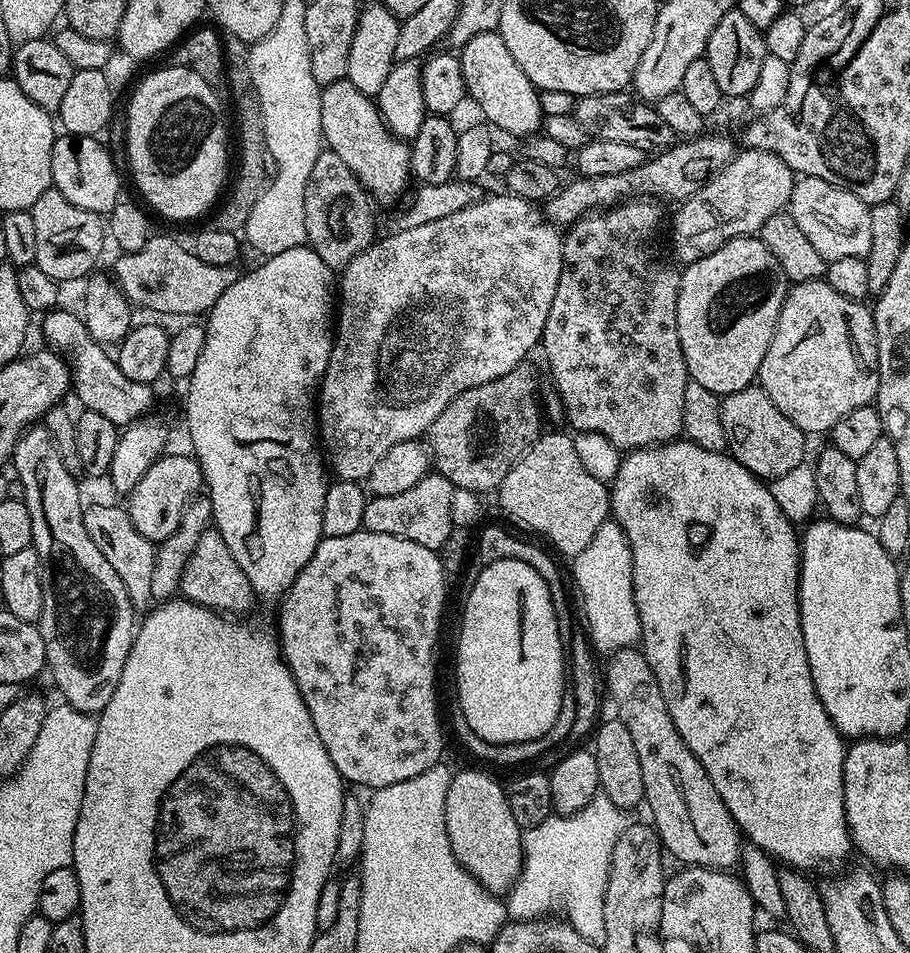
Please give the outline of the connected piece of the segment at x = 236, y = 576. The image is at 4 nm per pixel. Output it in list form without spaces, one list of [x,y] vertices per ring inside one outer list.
[[[209,530],[202,534],[192,557],[188,559],[188,565],[184,568],[180,579],[180,592],[183,599],[221,614],[248,612],[252,608],[252,603],[257,603],[258,600],[250,578],[246,578],[234,554],[230,554],[230,546],[226,546],[223,531],[220,530]]]

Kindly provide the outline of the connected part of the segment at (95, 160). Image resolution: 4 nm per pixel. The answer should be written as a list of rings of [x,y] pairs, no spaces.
[[[57,135],[52,143],[52,182],[64,197],[82,210],[107,214],[122,198],[120,172],[112,156],[94,136]]]

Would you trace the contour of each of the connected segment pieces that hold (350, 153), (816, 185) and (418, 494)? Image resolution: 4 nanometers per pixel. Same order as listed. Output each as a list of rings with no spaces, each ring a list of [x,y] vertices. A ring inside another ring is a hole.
[[[346,78],[323,85],[320,90],[322,110],[322,140],[327,151],[338,154],[350,170],[362,182],[364,191],[373,201],[388,204],[396,200],[404,191],[407,193],[412,154],[409,145],[384,125],[380,110],[371,96],[362,94]],[[408,188],[408,189],[407,189]]]
[[[800,176],[792,185],[792,197],[787,211],[792,213],[794,222],[802,234],[813,244],[814,250],[822,254],[826,262],[840,258],[867,257],[870,250],[869,205],[863,204],[850,190],[822,182],[822,178]]]
[[[429,474],[414,482],[410,490],[402,490],[402,494],[369,499],[364,505],[362,514],[363,531],[374,534],[394,534],[398,538],[418,542],[418,546],[439,550],[446,542],[446,538],[450,538],[453,530],[450,502],[453,501],[456,489],[446,477]]]

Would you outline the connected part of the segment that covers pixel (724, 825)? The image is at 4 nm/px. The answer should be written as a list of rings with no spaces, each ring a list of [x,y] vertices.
[[[635,647],[621,648],[611,653],[608,664],[608,684],[606,680],[606,692],[612,695],[612,700],[616,703],[615,715],[626,726],[626,730],[630,730],[630,739],[634,741],[634,750],[638,750],[638,766],[642,766],[642,786],[644,787],[644,800],[646,808],[652,811],[650,817],[651,823],[654,825],[656,832],[660,835],[660,843],[667,855],[672,856],[684,866],[693,868],[718,868],[721,870],[732,870],[740,863],[740,850],[742,847],[742,836],[736,827],[736,820],[730,814],[730,810],[726,810],[726,806],[722,802],[722,798],[718,794],[718,790],[714,790],[714,782],[710,782],[710,778],[706,774],[706,770],[702,766],[702,762],[698,762],[698,758],[690,750],[690,746],[686,746],[686,742],[682,738],[682,734],[678,734],[678,730],[674,726],[674,722],[670,718],[670,710],[666,710],[666,702],[662,698],[662,690],[658,690],[658,678],[654,678],[654,670],[650,670],[650,666],[646,662],[643,651],[637,650]]]

